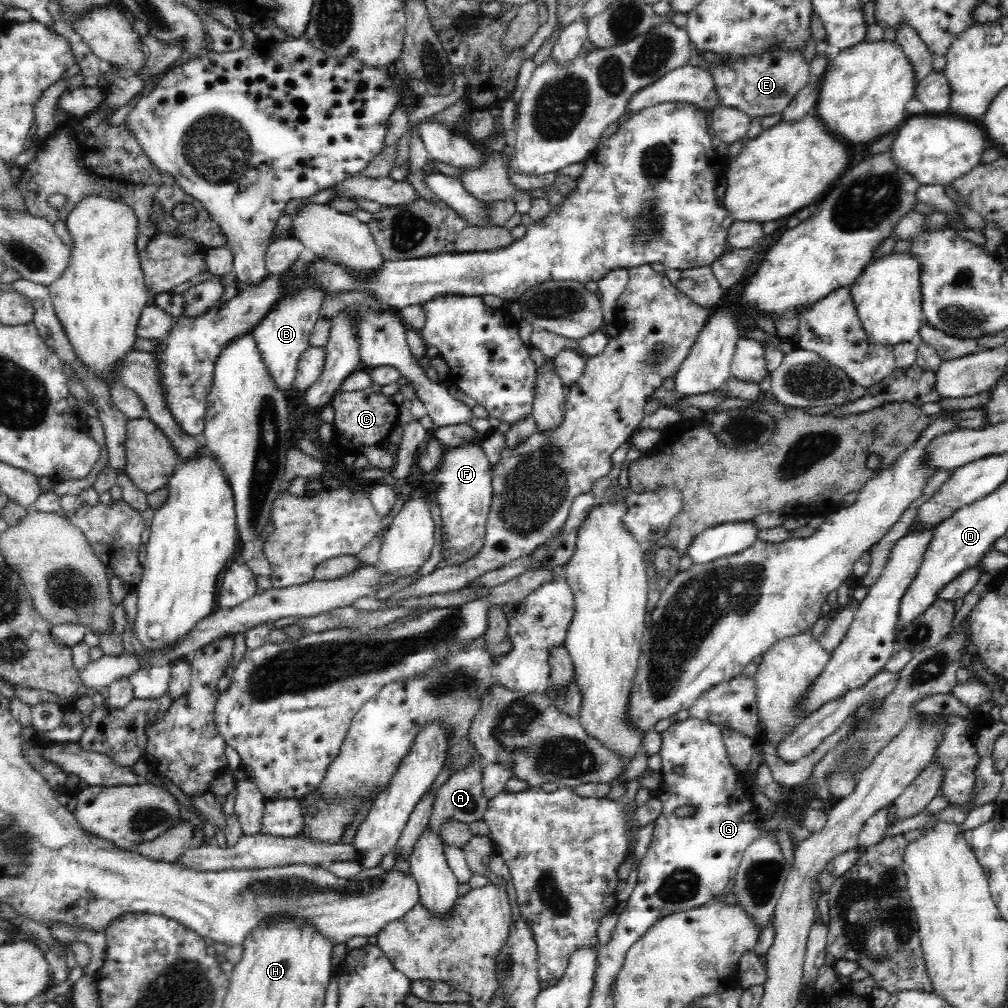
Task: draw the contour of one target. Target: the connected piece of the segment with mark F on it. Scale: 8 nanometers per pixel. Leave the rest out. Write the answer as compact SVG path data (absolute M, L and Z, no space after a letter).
M460 444L443 454L440 472L434 482L436 502L444 520L444 550L448 564L461 565L480 552L493 500L492 470L480 444Z

